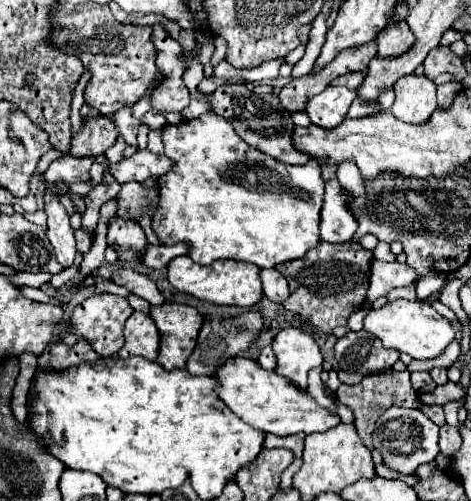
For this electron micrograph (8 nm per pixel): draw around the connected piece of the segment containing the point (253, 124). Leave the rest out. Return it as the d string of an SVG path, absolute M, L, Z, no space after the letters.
M222 85L212 95L212 111L226 119L234 119L234 123L240 123L240 137L248 145L260 149L262 153L268 153L270 157L282 163L294 163L294 165L308 163L306 157L302 157L302 153L294 153L294 147L290 145L290 133L294 129L294 123L290 119L290 113L282 109L274 93L254 95L244 85Z

